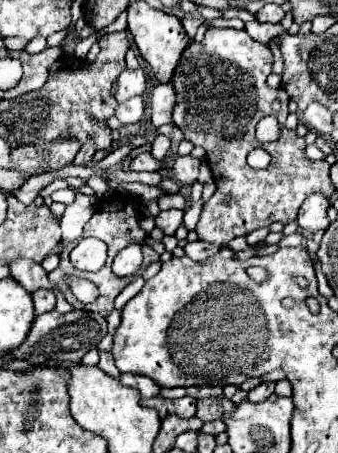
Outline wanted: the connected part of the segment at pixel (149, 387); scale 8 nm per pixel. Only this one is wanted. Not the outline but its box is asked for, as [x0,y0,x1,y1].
[121,375,159,397]

